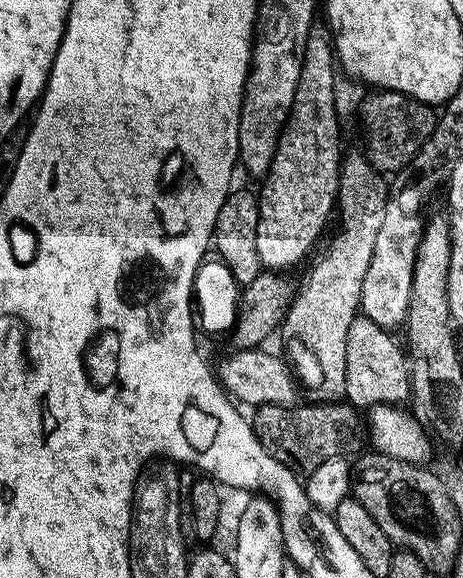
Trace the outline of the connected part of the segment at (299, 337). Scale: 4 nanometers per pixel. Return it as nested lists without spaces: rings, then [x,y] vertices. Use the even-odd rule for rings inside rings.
[[[359,149],[352,150],[343,155],[340,164],[340,193],[338,195],[338,218],[340,214],[340,231],[333,236],[328,242],[328,247],[324,250],[324,255],[313,264],[308,270],[308,275],[304,278],[304,283],[301,284],[300,290],[295,291],[292,304],[288,307],[288,312],[284,316],[282,323],[282,334],[284,330],[284,346],[288,349],[288,354],[286,353],[287,361],[290,363],[297,379],[299,385],[302,387],[303,393],[306,395],[307,401],[309,403],[314,402],[339,402],[346,395],[346,332],[350,328],[350,324],[353,319],[358,316],[358,311],[360,307],[360,297],[362,296],[362,282],[365,279],[366,270],[370,268],[370,258],[374,251],[374,240],[377,239],[378,228],[381,227],[382,216],[385,215],[386,202],[389,196],[389,183],[384,182],[385,175],[381,173],[379,169],[374,168],[373,163],[369,162],[367,153],[361,152]]]

